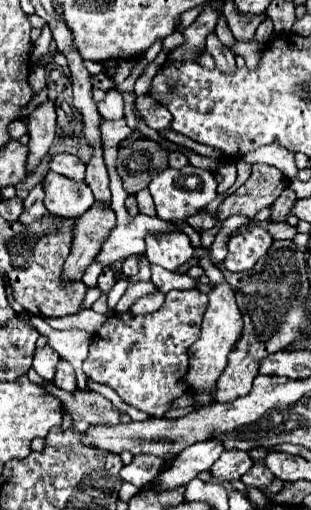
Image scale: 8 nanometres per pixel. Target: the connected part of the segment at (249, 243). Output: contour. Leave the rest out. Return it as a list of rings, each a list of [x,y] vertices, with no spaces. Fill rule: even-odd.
[[[250,226],[248,232],[236,234],[228,242],[226,270],[228,272],[244,272],[250,270],[272,246],[272,236],[258,226]]]

